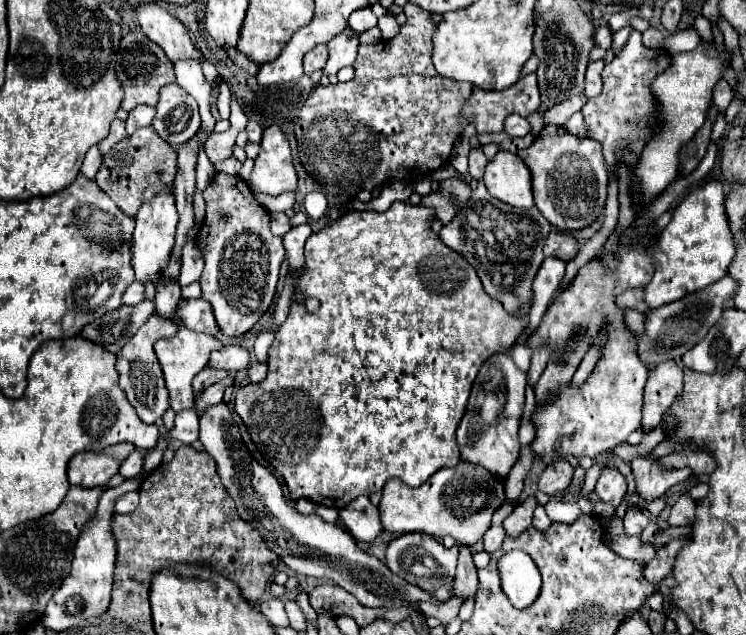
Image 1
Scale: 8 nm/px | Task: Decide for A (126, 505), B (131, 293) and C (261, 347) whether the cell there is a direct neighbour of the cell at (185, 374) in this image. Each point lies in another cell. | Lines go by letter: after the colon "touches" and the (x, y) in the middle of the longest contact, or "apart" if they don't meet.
A: apart
B: apart
C: apart

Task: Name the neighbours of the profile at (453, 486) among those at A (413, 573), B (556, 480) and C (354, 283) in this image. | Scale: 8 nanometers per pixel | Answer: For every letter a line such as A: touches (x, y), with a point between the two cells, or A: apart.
A: touches (419, 531)
B: apart
C: touches (423, 483)

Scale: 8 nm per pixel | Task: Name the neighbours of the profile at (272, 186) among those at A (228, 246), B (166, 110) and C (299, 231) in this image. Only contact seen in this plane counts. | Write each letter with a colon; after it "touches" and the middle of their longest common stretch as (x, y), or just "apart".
A: touches (250, 187)
B: apart
C: apart

